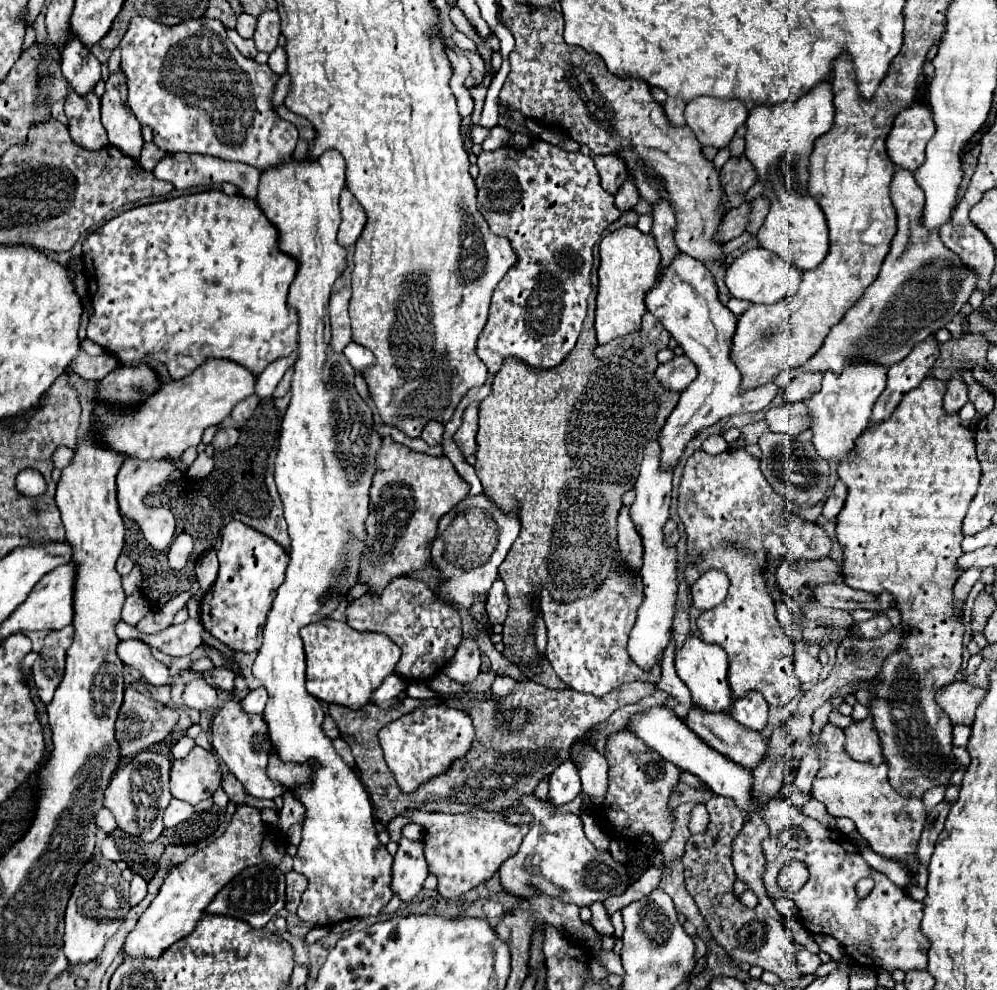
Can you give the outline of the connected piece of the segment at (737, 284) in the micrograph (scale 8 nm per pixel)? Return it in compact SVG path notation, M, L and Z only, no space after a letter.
M751 248L743 252L739 258L735 258L727 266L725 284L735 298L749 300L753 304L773 304L789 294L793 294L801 284L801 270L793 268L793 264L781 260L781 256L769 252L767 248Z

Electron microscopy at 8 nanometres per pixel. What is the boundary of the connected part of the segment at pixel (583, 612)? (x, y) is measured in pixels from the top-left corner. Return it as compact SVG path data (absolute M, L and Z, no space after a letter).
M615 560L609 576L587 596L575 602L557 602L549 596L549 590L541 588L541 612L547 626L547 660L551 662L555 674L573 690L587 692L593 696L605 696L607 692L619 688L623 682L653 682L661 680L661 664L643 672L627 652L629 632L633 620L637 618L637 608L643 600L641 574L633 584L617 572L621 566Z

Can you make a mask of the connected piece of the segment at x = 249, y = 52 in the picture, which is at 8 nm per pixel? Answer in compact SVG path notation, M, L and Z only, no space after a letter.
M233 28L229 30L229 38L231 38L231 42L239 48L239 52L241 52L243 56L247 56L247 58L255 58L255 56L257 56L257 48L255 48L255 44L253 44L251 38L241 38Z

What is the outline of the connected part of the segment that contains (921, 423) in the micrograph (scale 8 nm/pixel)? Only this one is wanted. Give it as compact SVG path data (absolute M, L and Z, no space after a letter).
M927 376L921 386L913 388L911 392L907 392L901 400L901 404L893 410L893 414L889 416L889 420L877 422L873 426L869 426L859 438L857 438L857 458L845 462L843 466L839 466L839 478L841 482L847 486L847 500L843 510L837 516L837 540L843 546L843 554L845 554L845 564L843 564L843 574L845 574L845 582L851 588L859 588L865 592L873 592L873 594L881 594L883 590L891 592L895 596L897 608L901 610L903 616L903 624L911 630L899 652L889 656L881 668L881 674L877 678L883 680L883 686L877 690L877 700L871 704L871 714L875 720L875 728L879 732L881 744L883 744L883 756L889 764L889 780L893 782L893 788L897 788L897 792L905 794L905 796L917 796L921 798L927 790L931 790L933 786L939 784L949 784L951 780L951 772L953 772L953 756L951 756L951 720L949 716L945 716L945 712L939 708L939 704L935 702L935 692L953 682L955 674L959 672L961 666L961 650L963 650L963 622L961 618L957 618L957 610L953 608L953 584L957 582L957 558L963 554L961 552L961 520L967 514L969 502L977 492L977 484L979 484L979 476L981 476L981 468L979 468L979 460L975 456L975 430L969 426L961 424L959 412L955 414L945 414L943 412L943 396L945 396L945 382L933 376Z

